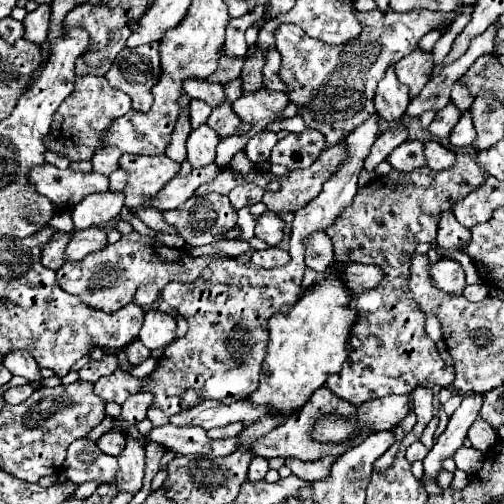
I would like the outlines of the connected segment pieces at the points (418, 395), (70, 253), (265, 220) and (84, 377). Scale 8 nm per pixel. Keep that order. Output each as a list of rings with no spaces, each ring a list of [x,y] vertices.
[[[419,387],[417,391],[413,391],[413,411],[417,415],[417,423],[411,429],[411,433],[403,439],[405,445],[411,445],[413,441],[417,441],[421,437],[421,433],[425,431],[425,427],[429,425],[431,417],[435,415],[435,409],[433,409],[433,391],[429,391],[425,387]]]
[[[85,229],[85,231],[73,231],[71,241],[65,247],[65,255],[67,261],[81,261],[83,257],[87,257],[89,253],[95,253],[99,249],[103,249],[107,245],[107,235],[103,229]]]
[[[265,211],[263,215],[257,217],[257,227],[255,227],[255,237],[267,241],[271,247],[279,245],[283,239],[283,227],[285,221],[271,211]]]
[[[107,353],[105,359],[101,361],[89,361],[83,369],[79,369],[79,379],[81,381],[89,381],[89,383],[95,383],[99,377],[103,375],[109,375],[113,369],[117,369],[117,359],[113,353]]]

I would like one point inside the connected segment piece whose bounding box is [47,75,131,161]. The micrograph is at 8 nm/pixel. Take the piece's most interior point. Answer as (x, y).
(86, 113)

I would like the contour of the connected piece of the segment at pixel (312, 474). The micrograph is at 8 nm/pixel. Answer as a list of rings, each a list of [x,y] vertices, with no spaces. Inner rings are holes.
[[[327,457],[327,459],[317,459],[317,461],[299,461],[299,459],[285,459],[285,465],[293,471],[293,475],[315,483],[325,479],[331,473],[331,463],[335,459]]]

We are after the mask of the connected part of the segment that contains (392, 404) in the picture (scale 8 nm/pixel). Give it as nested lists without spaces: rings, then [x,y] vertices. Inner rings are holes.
[[[389,395],[381,399],[371,399],[357,407],[357,421],[373,431],[393,429],[409,413],[409,399],[405,395]]]

